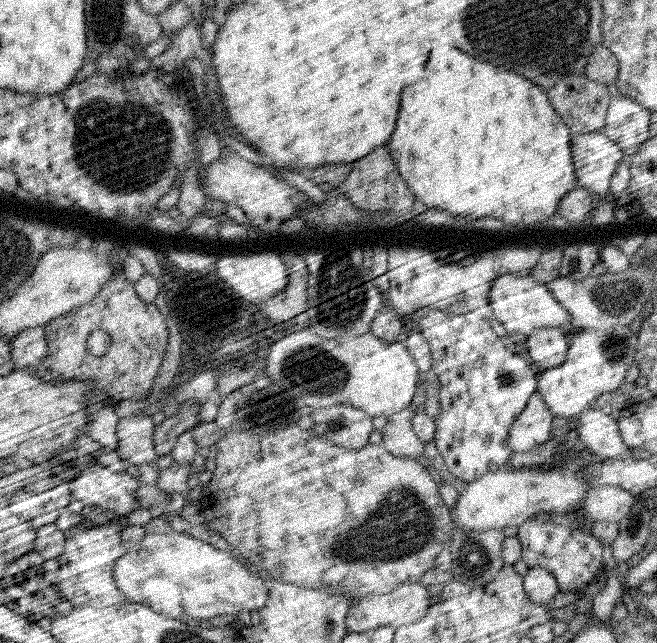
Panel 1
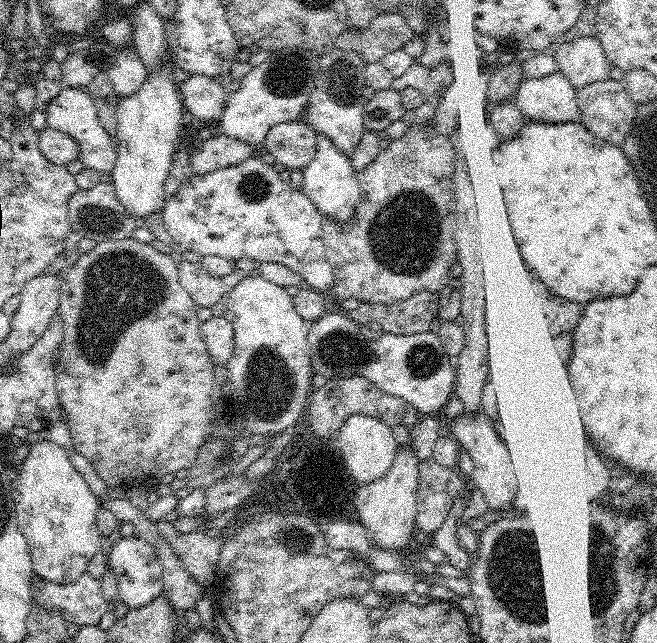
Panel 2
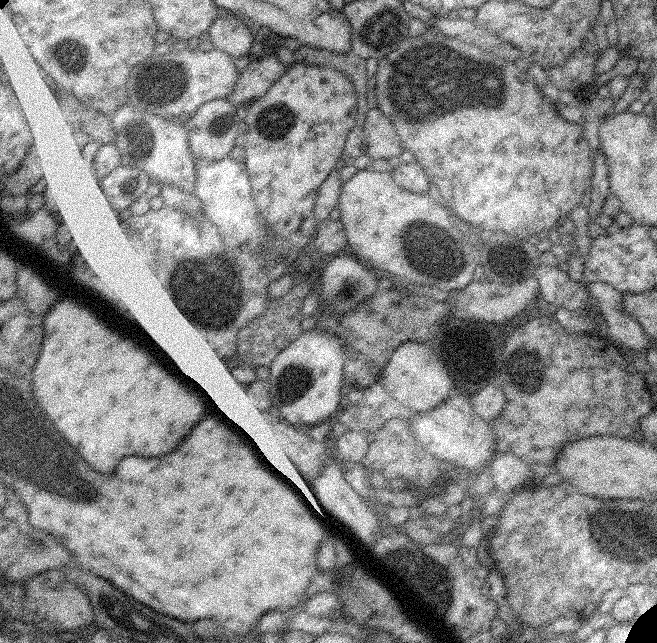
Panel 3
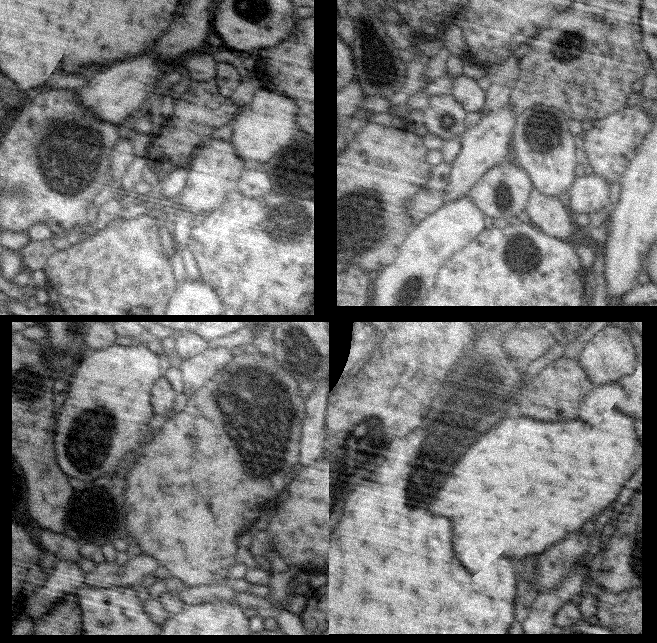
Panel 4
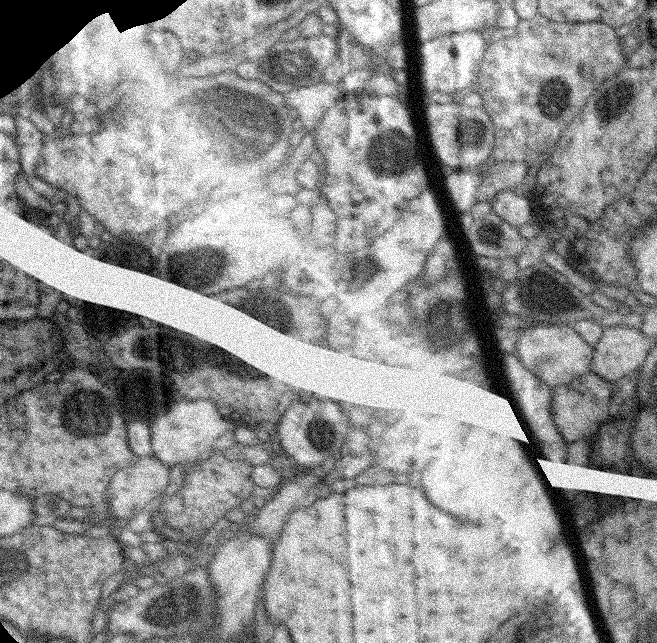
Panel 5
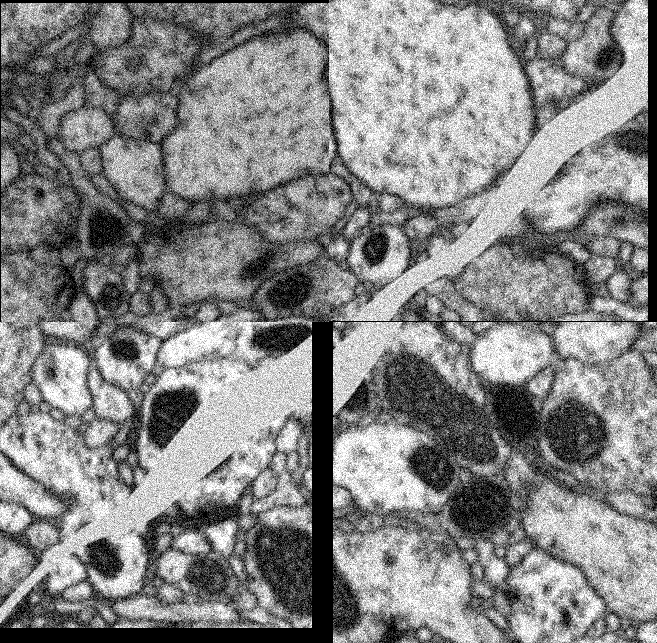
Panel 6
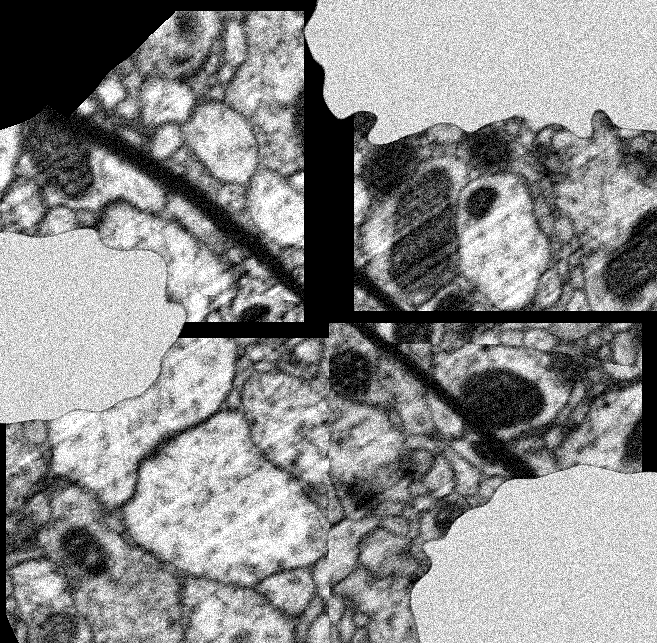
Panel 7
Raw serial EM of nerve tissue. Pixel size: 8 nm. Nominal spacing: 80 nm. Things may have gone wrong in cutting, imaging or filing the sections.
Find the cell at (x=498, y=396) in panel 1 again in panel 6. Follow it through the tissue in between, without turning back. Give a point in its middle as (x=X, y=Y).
(x=186, y=409)

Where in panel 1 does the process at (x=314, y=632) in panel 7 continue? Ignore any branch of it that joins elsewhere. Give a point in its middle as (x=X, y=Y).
(x=628, y=124)

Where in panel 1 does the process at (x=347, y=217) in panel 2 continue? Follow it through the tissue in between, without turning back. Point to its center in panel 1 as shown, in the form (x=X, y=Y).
(x=520, y=303)

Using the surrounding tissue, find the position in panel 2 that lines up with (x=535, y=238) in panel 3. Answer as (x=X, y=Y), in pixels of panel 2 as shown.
(x=177, y=471)

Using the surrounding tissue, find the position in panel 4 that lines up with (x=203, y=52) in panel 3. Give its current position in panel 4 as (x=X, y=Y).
(x=575, y=164)

